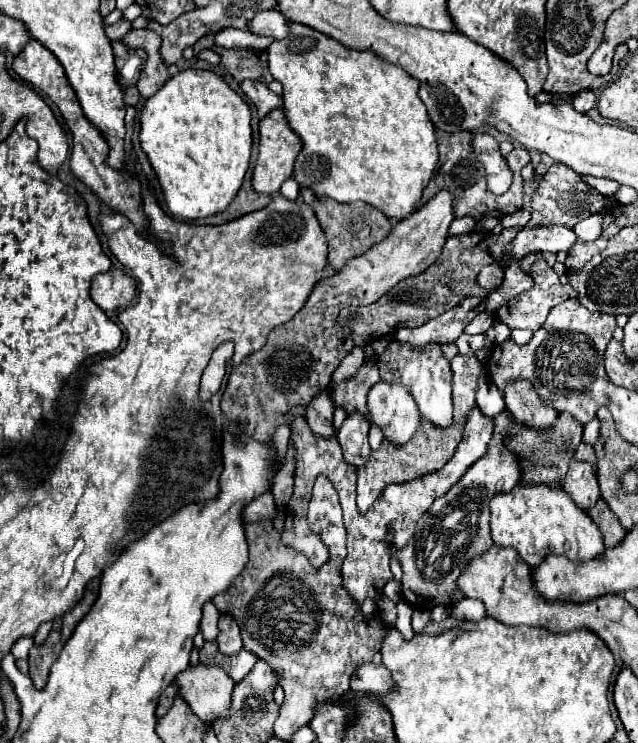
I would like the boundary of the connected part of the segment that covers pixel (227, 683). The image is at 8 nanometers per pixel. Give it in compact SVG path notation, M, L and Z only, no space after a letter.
M188 667L178 677L180 695L186 699L190 709L212 723L212 719L226 719L230 711L230 697L234 681L220 667Z

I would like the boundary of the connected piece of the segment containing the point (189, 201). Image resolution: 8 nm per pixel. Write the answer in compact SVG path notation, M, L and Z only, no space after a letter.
M186 69L152 95L140 113L140 145L162 185L168 209L184 221L222 213L238 195L252 157L248 103L212 71Z

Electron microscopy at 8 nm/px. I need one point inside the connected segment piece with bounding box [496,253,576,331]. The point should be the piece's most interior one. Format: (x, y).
(528, 311)

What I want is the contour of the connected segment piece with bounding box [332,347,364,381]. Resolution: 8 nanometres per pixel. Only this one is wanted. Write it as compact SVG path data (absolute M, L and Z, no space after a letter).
M354 347L354 351L350 351L350 355L340 363L340 367L336 369L332 381L344 381L350 379L350 375L354 375L354 371L358 367L362 367L364 363L364 349L362 347Z

